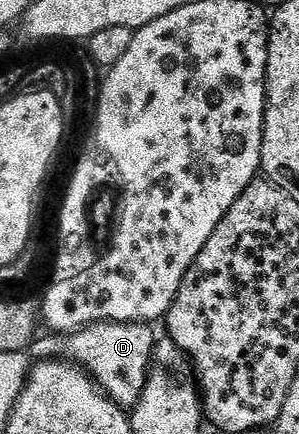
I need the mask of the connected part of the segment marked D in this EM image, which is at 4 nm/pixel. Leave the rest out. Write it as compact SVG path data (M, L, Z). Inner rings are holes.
M91 323L72 333L42 334L32 344L31 355L37 361L68 361L76 365L115 406L132 409L145 388L145 374L153 352L155 335L149 331L152 330L148 326L139 323Z

